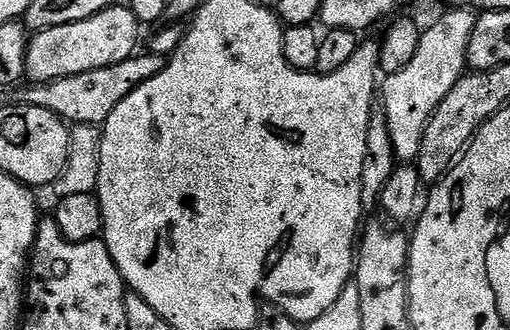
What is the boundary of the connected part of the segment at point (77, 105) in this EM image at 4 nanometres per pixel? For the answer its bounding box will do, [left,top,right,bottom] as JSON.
[20,54,167,126]

